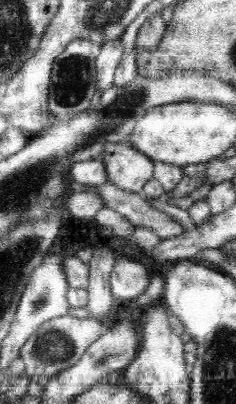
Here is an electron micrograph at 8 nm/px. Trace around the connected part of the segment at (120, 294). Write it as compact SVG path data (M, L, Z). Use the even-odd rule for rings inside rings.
M120 257L110 275L113 297L118 302L129 302L146 291L151 277L152 273L142 263Z

